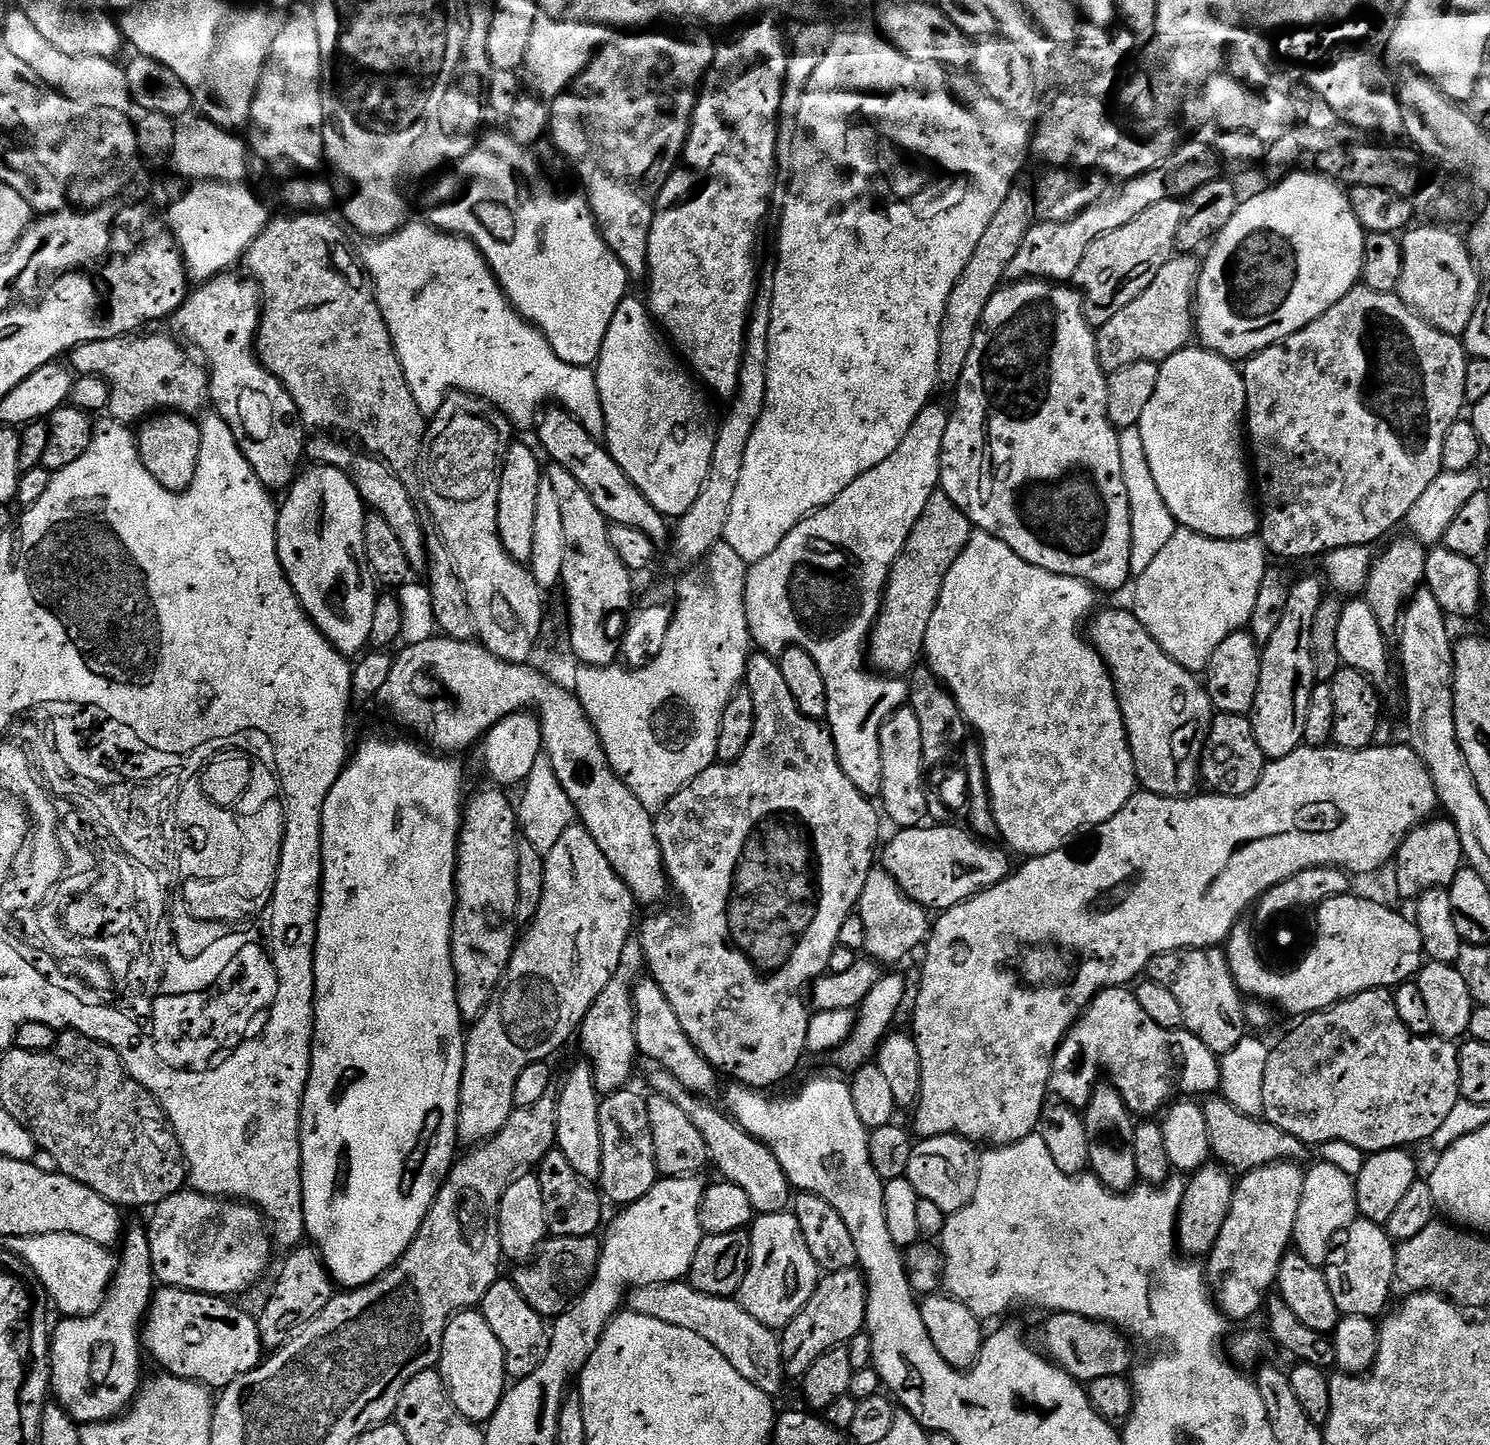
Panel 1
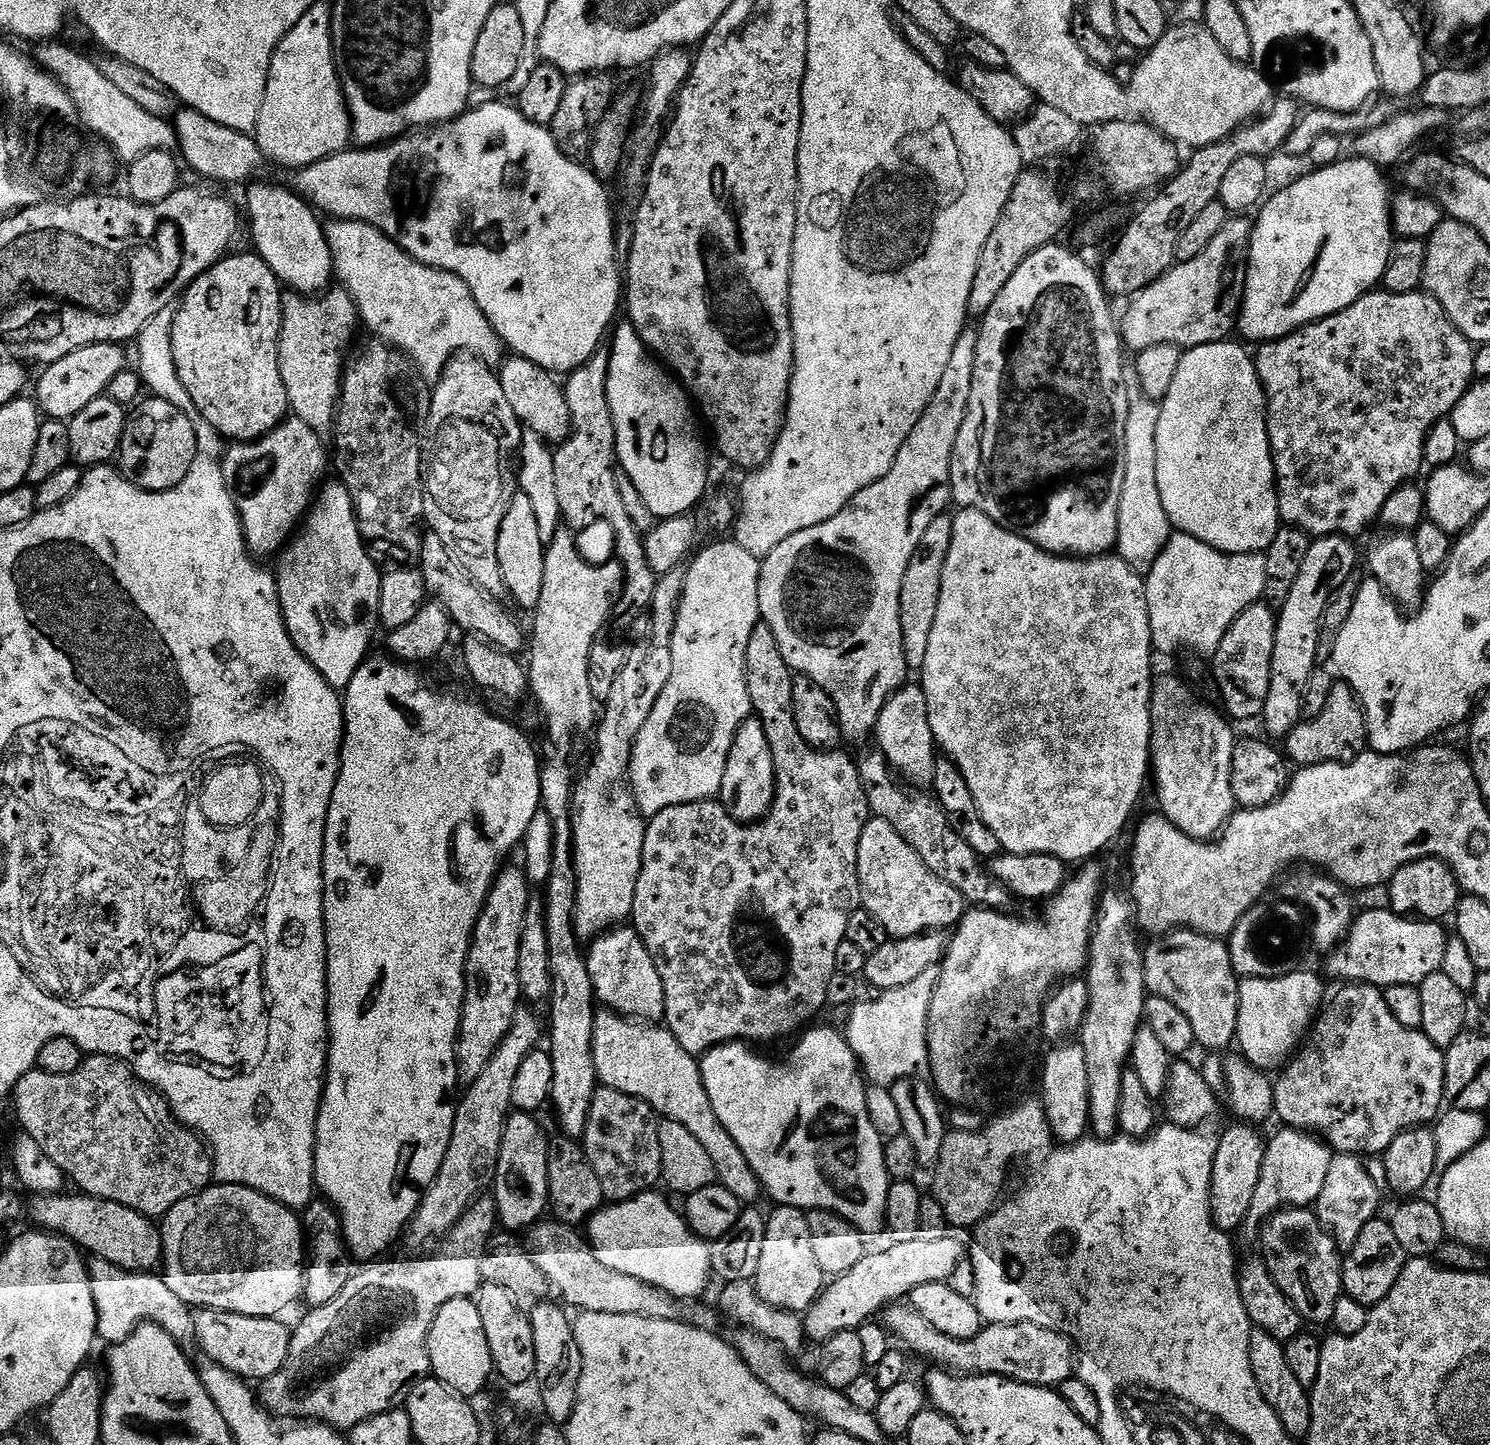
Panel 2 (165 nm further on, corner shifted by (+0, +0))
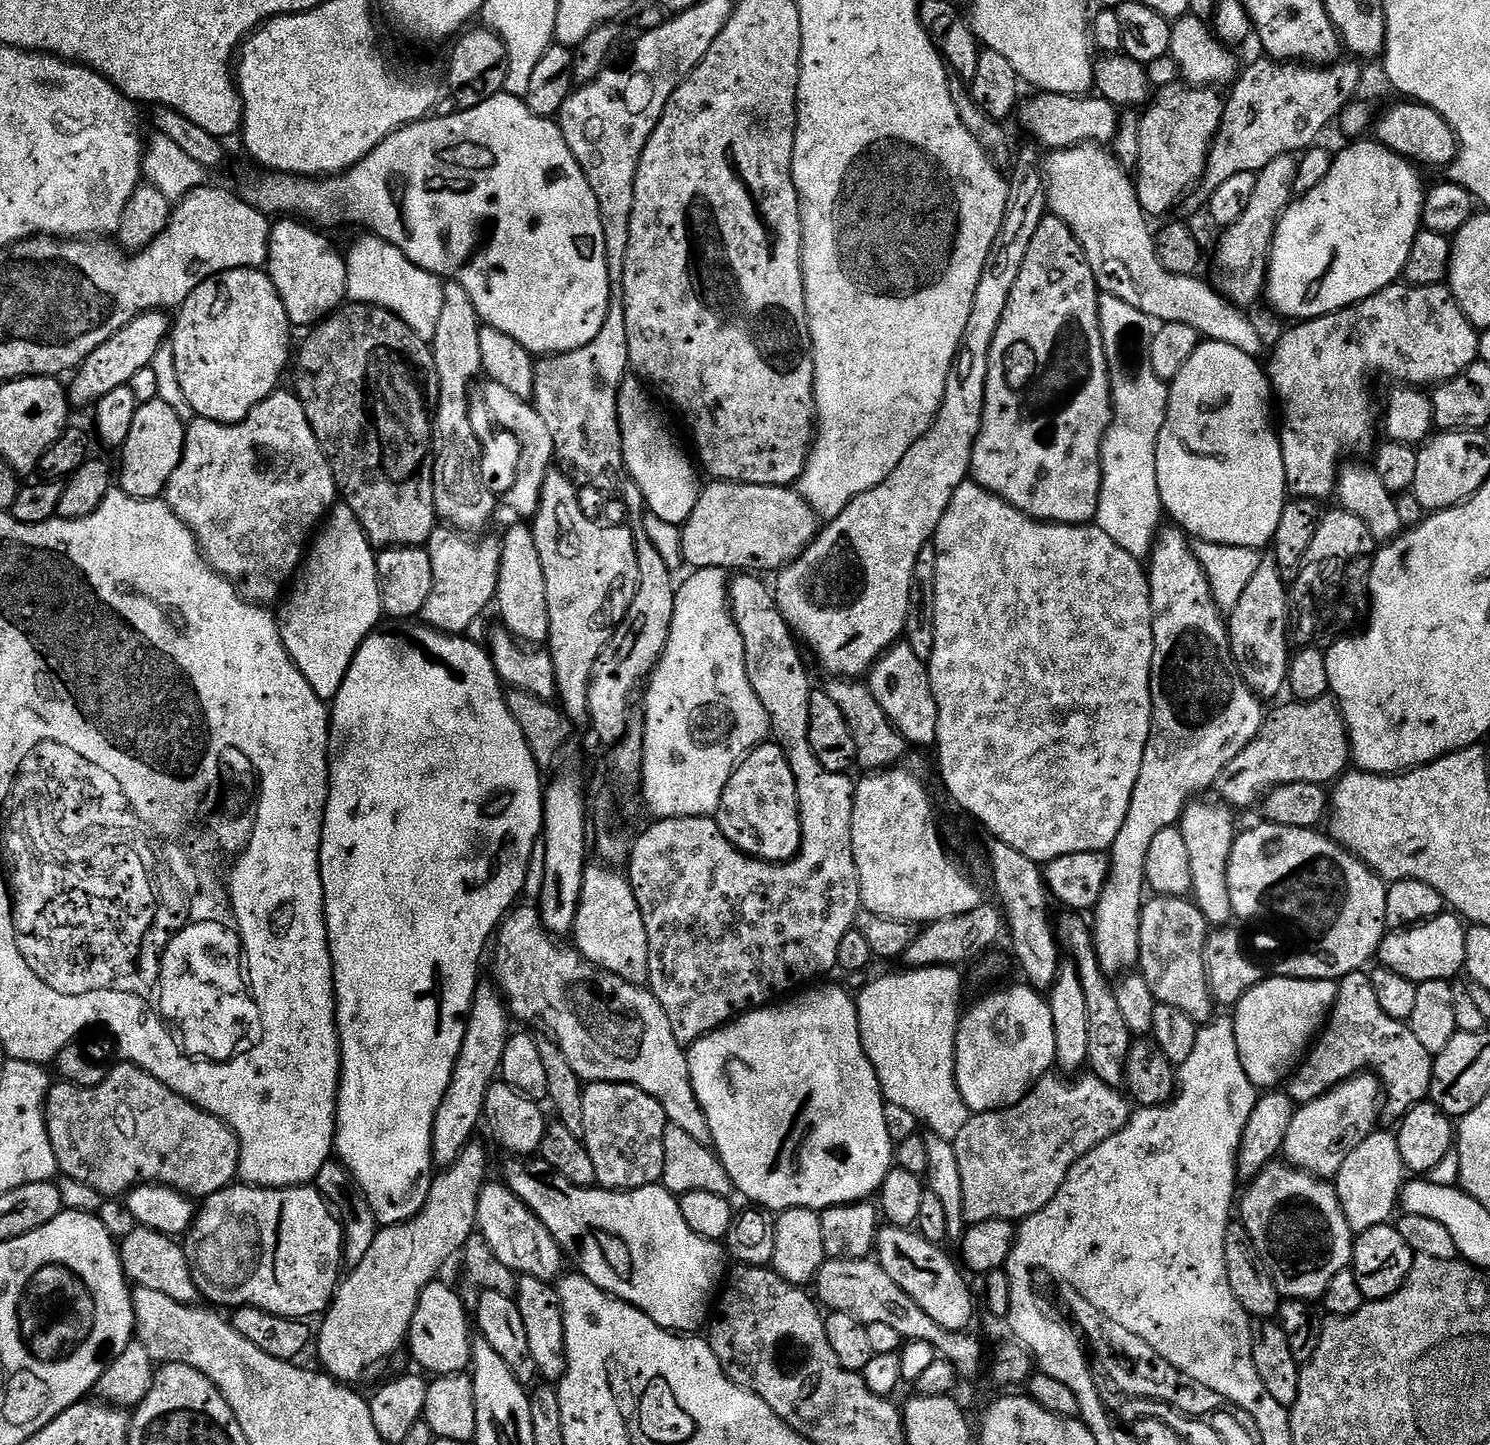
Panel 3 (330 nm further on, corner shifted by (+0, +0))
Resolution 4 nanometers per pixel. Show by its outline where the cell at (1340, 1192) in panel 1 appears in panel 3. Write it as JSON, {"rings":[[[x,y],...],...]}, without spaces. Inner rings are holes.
{"rings":[[[1374,1131],[1358,1146],[1354,1146],[1354,1150],[1346,1154],[1346,1162],[1342,1162],[1334,1177],[1342,1214],[1353,1233],[1359,1234],[1379,1224],[1389,1223],[1393,1219],[1392,1211],[1397,1211],[1400,1190],[1405,1183],[1406,1169],[1398,1154],[1398,1142],[1391,1131]]]}

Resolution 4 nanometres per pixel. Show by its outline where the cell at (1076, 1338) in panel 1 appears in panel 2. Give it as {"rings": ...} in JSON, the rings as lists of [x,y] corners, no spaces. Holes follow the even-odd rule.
{"rings":[[[904,1302],[885,1308],[882,1320],[889,1333],[895,1339],[897,1336],[901,1340],[899,1343],[913,1357],[921,1356],[937,1369],[961,1376],[1004,1376],[1007,1380],[1030,1386],[1059,1389],[1062,1382],[1073,1379],[1078,1368],[1076,1345],[1061,1332],[1034,1326],[1034,1322],[988,1324],[981,1327],[974,1338],[955,1340],[950,1334],[942,1334],[942,1330],[930,1326],[928,1319],[922,1318],[916,1308]]]}

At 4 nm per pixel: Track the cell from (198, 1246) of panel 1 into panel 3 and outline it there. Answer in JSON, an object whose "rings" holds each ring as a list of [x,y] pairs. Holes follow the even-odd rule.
{"rings":[[[236,1182],[203,1197],[201,1204],[204,1205],[199,1205],[182,1247],[200,1295],[209,1300],[209,1305],[225,1304],[228,1310],[257,1308],[302,1321],[328,1311],[342,1279],[344,1229],[316,1187],[257,1188]]]}

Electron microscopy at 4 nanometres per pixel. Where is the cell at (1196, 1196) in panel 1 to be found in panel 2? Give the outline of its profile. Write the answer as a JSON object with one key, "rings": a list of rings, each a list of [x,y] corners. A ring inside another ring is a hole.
{"rings":[[[1237,1123],[1218,1138],[1217,1153],[1214,1154],[1212,1176],[1212,1221],[1229,1234],[1243,1229],[1244,1219],[1250,1214],[1250,1202],[1258,1178],[1262,1178],[1262,1158],[1266,1142],[1255,1131],[1253,1125]]]}

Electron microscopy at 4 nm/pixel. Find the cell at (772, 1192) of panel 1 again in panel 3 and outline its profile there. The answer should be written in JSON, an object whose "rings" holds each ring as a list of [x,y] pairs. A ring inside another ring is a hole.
{"rings":[[[517,907],[501,923],[498,931],[494,936],[494,948],[496,944],[496,981],[495,987],[504,998],[505,1005],[513,1017],[516,1016],[520,1020],[525,1020],[528,1024],[541,1024],[545,1028],[547,1035],[556,1041],[556,1045],[562,1050],[562,1054],[566,1054],[566,1062],[570,1062],[574,1074],[578,1074],[578,1078],[582,1082],[614,1082],[615,1084],[629,1084],[638,1090],[642,1090],[646,1094],[650,1094],[650,1098],[654,1098],[662,1106],[662,1110],[668,1116],[668,1123],[673,1128],[681,1128],[686,1130],[686,1134],[690,1134],[690,1138],[695,1138],[697,1142],[711,1145],[712,1135],[710,1128],[706,1122],[706,1116],[702,1110],[698,1098],[694,1094],[694,1086],[690,1078],[690,1066],[688,1065],[688,1053],[674,1038],[674,1030],[670,1026],[670,1018],[666,1018],[666,1010],[662,1010],[662,1006],[658,1002],[658,998],[654,998],[654,994],[647,987],[631,984],[622,978],[618,978],[614,974],[610,974],[606,970],[602,970],[598,965],[591,964],[589,960],[585,960],[575,947],[568,946],[563,948],[563,943],[557,942],[552,933],[547,932],[544,923],[541,922],[537,909]]]}

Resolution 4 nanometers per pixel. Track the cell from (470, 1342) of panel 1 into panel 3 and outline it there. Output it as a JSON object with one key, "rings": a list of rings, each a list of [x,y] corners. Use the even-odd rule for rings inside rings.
{"rings":[[[440,1283],[427,1284],[422,1290],[408,1327],[406,1348],[412,1351],[417,1366],[425,1368],[420,1369],[425,1373],[432,1372],[433,1377],[459,1376],[469,1371],[474,1334],[470,1329],[470,1318],[469,1315],[468,1318],[466,1316],[459,1294],[450,1285]]]}

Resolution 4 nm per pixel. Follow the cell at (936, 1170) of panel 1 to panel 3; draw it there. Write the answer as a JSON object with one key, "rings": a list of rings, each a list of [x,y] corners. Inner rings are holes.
{"rings":[[[1049,1074],[1033,1084],[1032,1089],[1011,1108],[1002,1108],[998,1112],[982,1112],[969,1118],[966,1126],[962,1126],[962,1130],[954,1138],[958,1174],[962,1174],[965,1221],[969,1225],[987,1220],[1019,1222],[1027,1216],[1033,1216],[1035,1212],[1041,1212],[1052,1201],[1054,1194],[1058,1194],[1071,1168],[1087,1152],[1094,1150],[1094,1146],[1106,1142],[1106,1138],[1118,1134],[1118,1130],[1128,1124],[1129,1101],[1116,1092],[1119,1091],[1115,1087],[1091,1074],[1080,1074],[1075,1078]]]}

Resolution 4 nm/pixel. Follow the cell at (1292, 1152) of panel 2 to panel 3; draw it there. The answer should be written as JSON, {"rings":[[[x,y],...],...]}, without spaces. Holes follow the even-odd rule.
{"rings":[[[1372,1074],[1351,1076],[1337,1088],[1331,1088],[1317,1100],[1301,1104],[1295,1109],[1289,1130],[1286,1131],[1282,1156],[1291,1167],[1311,1176],[1335,1177],[1346,1162],[1346,1154],[1354,1150],[1372,1132],[1377,1131],[1376,1118],[1382,1114],[1382,1089]]]}

